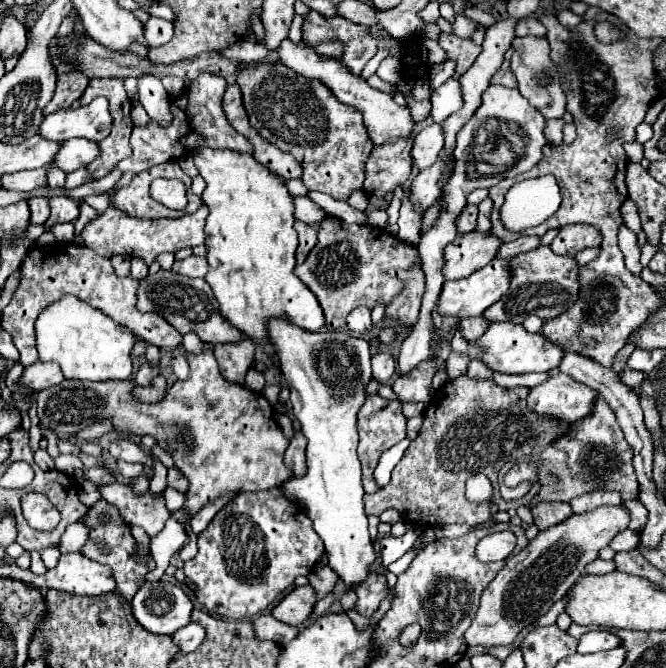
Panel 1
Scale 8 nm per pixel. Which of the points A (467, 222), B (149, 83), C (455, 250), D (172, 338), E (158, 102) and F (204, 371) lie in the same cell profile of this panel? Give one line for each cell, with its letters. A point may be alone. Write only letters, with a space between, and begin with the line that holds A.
A
B E
C
D
F

